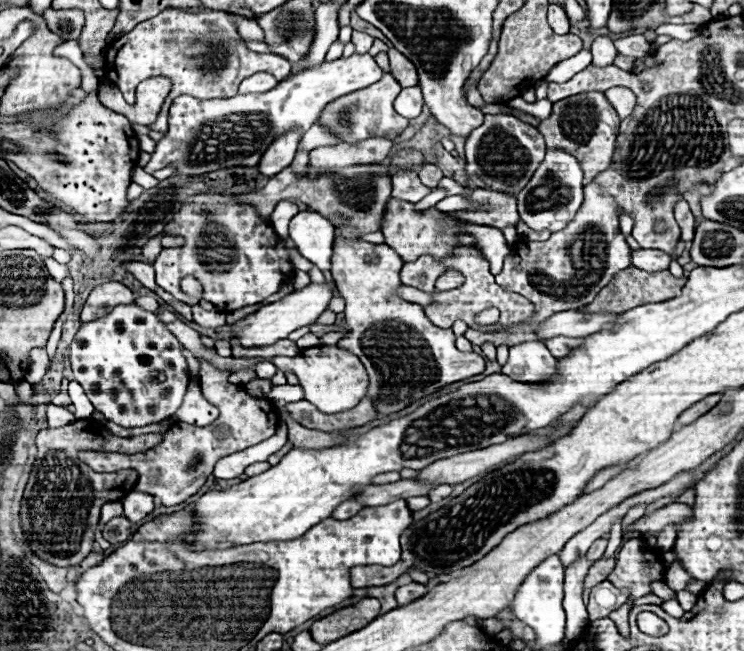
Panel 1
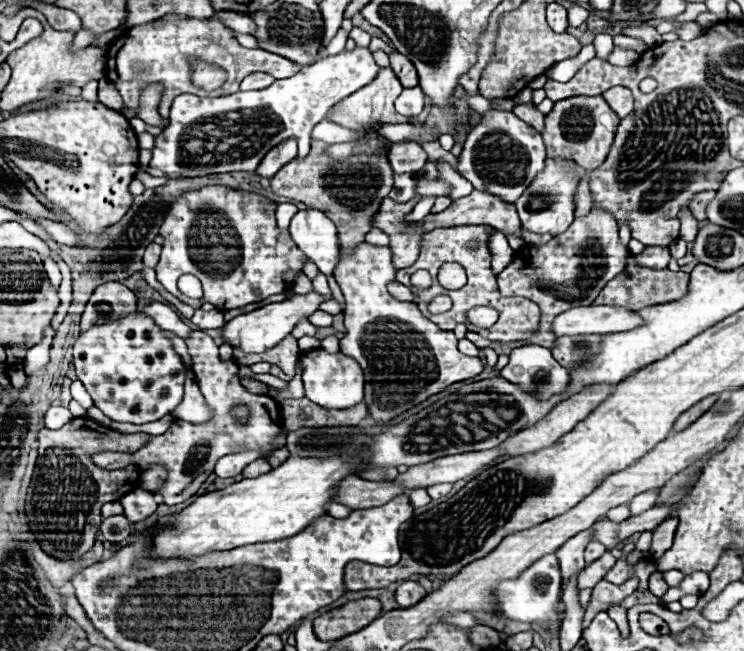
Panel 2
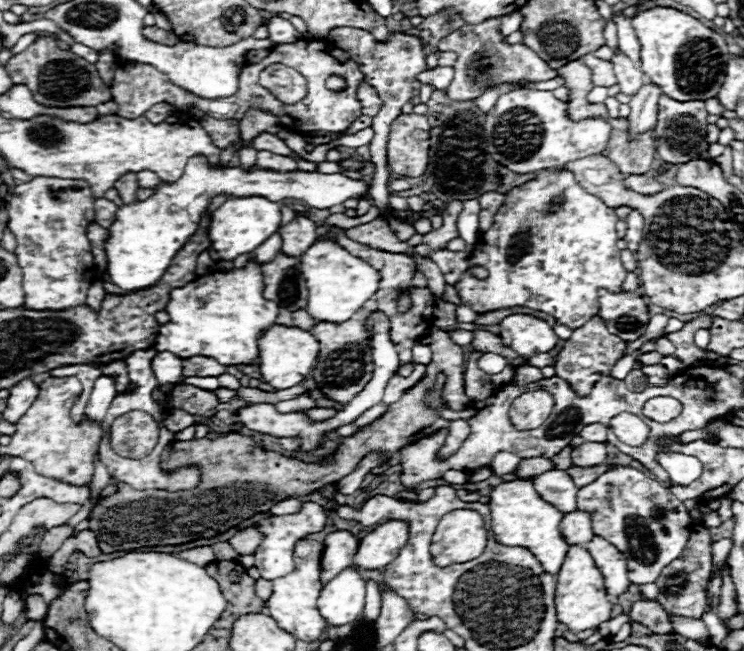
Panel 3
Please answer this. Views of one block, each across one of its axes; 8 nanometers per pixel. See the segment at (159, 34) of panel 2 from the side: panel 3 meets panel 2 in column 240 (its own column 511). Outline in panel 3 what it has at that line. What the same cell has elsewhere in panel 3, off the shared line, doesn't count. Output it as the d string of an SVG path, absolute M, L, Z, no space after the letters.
M488 20L486 24L476 26L462 26L460 30L448 34L440 40L438 50L452 50L458 54L458 60L454 62L454 80L448 86L448 96L452 100L474 100L478 94L482 94L484 88L502 84L502 82L520 82L520 80L552 80L556 76L556 70L550 70L550 66L536 56L534 50L530 50L524 44L510 46L506 42L490 42L482 38L476 30L498 30L500 20Z

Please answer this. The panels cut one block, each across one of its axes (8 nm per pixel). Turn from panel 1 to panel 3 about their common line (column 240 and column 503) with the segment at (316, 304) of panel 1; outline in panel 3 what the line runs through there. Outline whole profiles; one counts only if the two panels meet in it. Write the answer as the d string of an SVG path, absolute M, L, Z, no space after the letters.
M512 314L500 322L500 338L504 346L520 356L550 352L558 344L552 326L528 314Z

